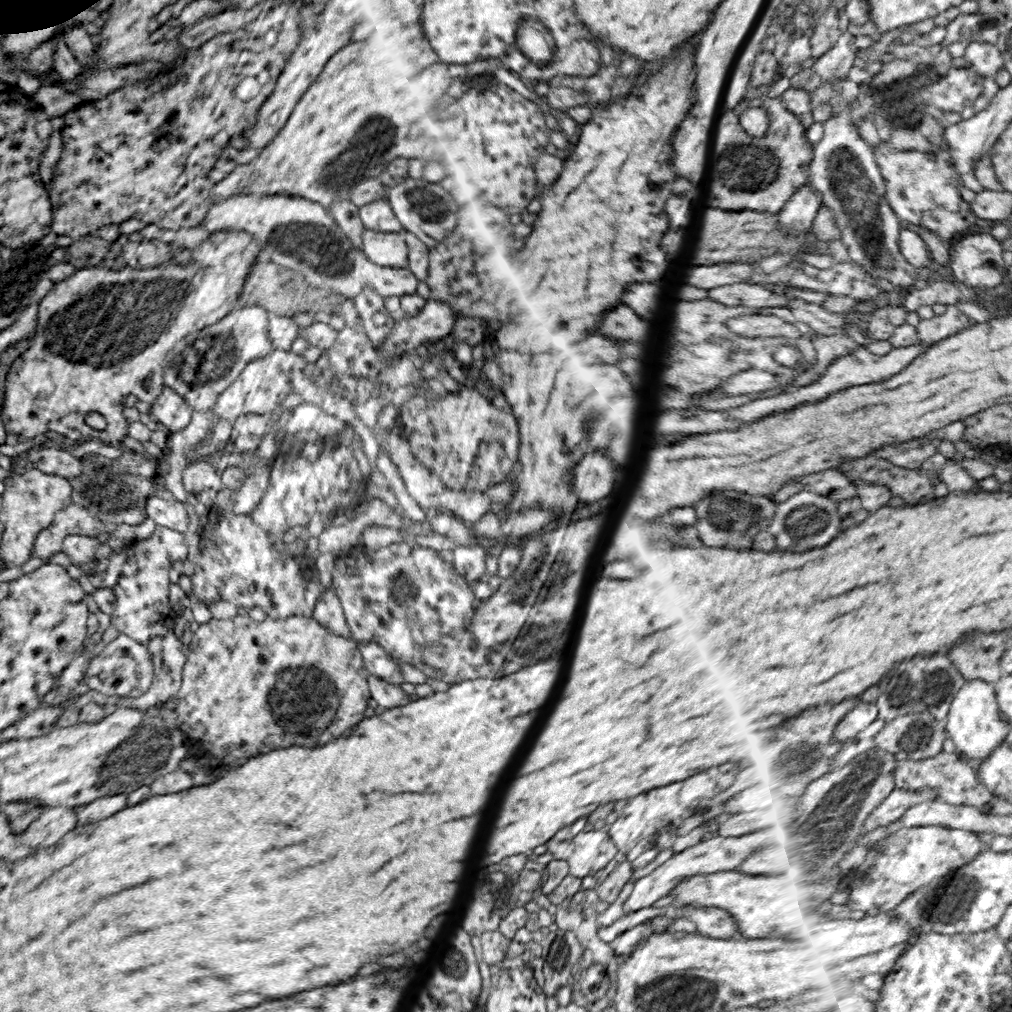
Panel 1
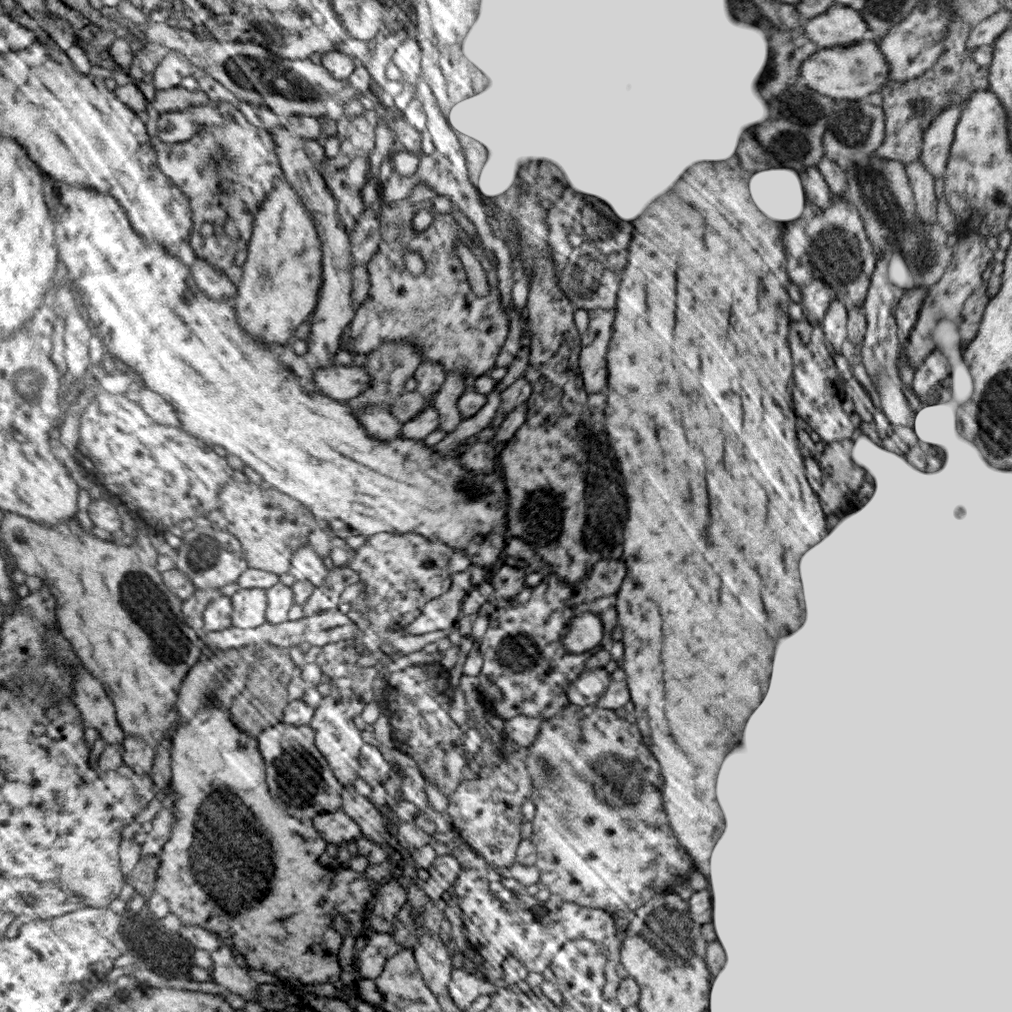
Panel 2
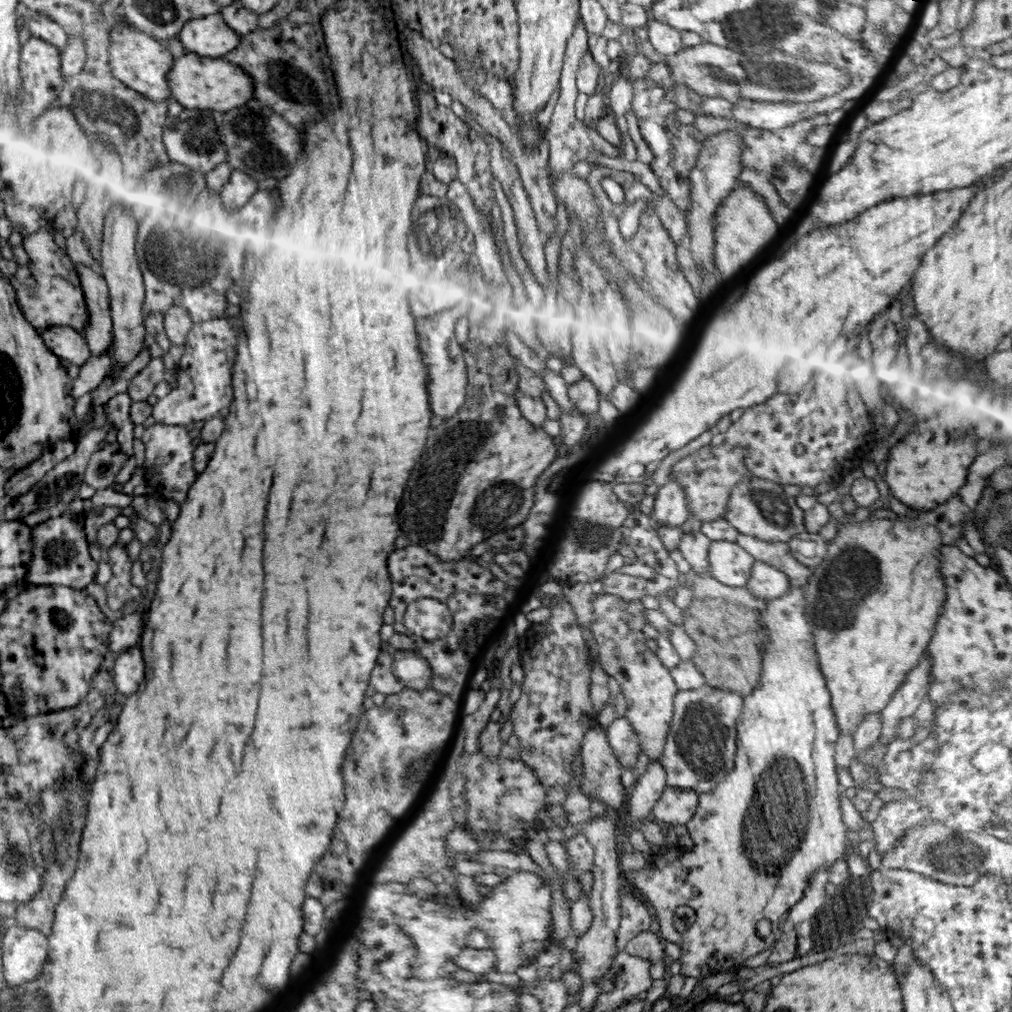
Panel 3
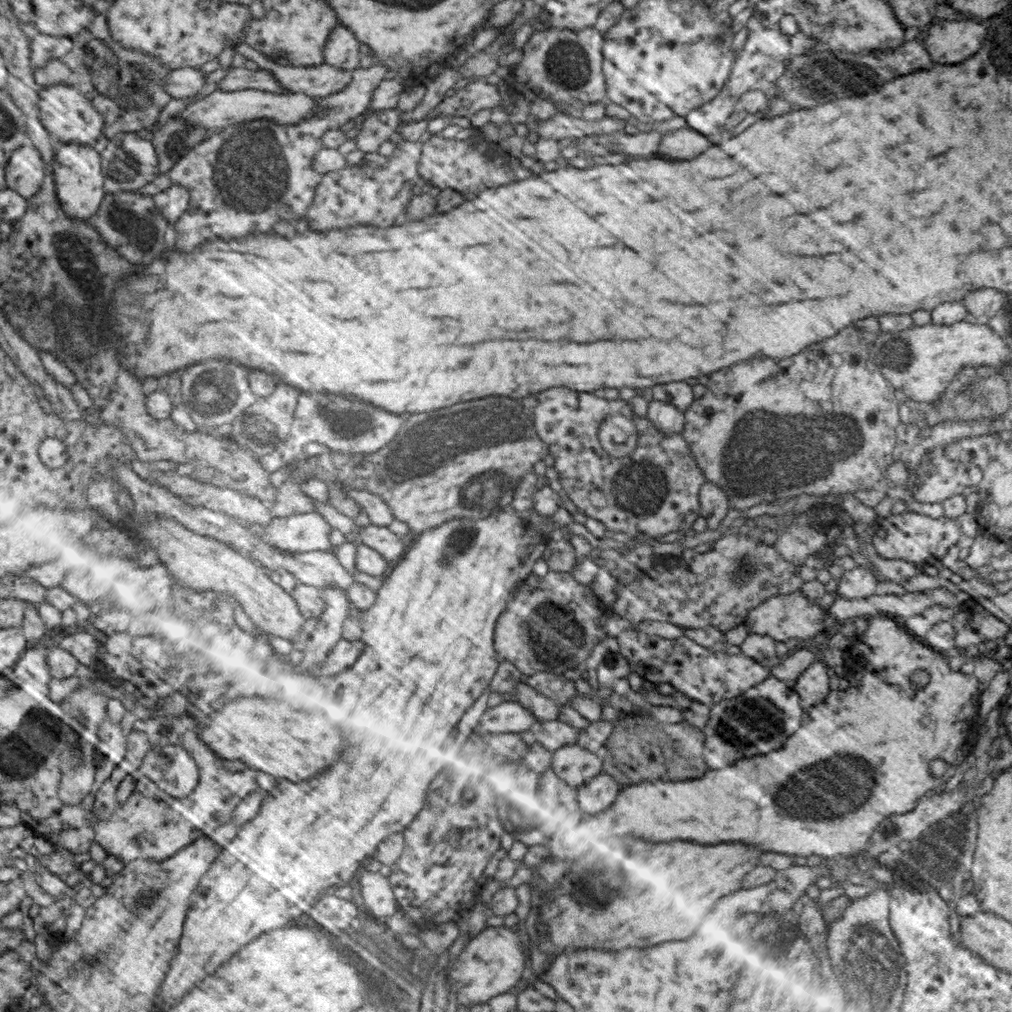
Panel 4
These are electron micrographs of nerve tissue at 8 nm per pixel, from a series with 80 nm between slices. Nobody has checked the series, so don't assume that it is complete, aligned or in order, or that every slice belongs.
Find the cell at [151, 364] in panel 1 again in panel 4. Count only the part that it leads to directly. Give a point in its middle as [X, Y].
[865, 751]

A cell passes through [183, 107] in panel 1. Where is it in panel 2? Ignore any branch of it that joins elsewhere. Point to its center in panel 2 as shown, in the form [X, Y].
[53, 820]

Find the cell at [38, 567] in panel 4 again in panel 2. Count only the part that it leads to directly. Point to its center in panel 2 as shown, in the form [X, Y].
[448, 171]

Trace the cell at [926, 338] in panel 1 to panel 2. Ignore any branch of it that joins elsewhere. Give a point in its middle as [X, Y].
[409, 61]

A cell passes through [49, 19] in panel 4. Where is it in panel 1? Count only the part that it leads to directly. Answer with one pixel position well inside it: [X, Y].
[971, 899]

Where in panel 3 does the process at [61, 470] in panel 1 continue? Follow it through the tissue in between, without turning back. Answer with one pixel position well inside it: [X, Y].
[645, 946]

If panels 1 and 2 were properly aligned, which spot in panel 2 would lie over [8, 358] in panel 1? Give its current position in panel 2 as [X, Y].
[248, 970]

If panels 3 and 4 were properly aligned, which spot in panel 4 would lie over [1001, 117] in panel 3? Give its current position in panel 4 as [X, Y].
[109, 986]

